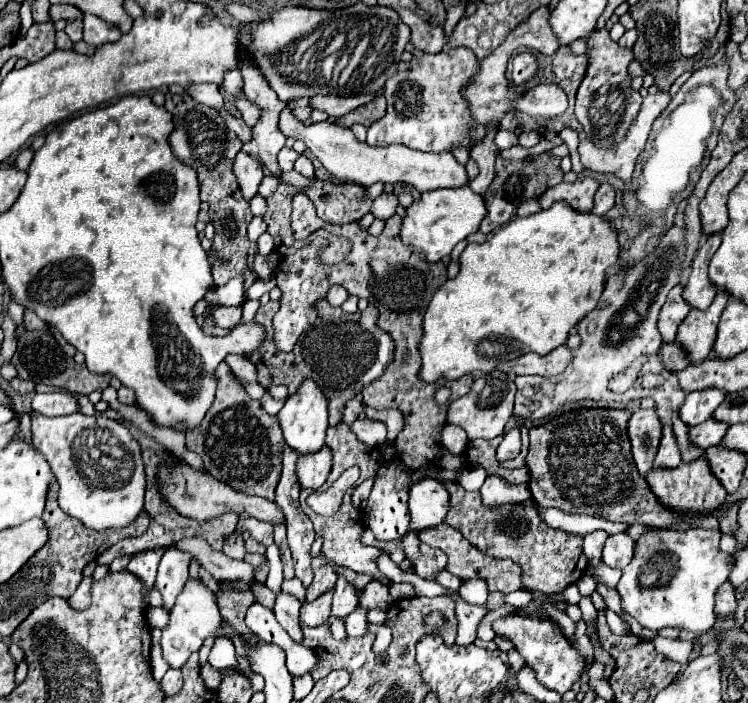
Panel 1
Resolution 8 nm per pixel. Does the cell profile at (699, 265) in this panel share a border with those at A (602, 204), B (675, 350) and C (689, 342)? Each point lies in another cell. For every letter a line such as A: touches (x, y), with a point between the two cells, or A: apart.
A: apart
B: apart
C: touches (708, 306)

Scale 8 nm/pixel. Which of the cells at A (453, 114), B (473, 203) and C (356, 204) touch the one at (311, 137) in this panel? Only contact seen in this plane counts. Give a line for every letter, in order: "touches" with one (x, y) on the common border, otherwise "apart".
A: touches (407, 147)
B: touches (444, 188)
C: touches (350, 181)

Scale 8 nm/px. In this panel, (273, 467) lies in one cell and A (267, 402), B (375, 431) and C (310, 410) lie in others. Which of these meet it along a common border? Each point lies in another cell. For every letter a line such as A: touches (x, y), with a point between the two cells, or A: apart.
A: touches (264, 410)
B: apart
C: touches (280, 430)

